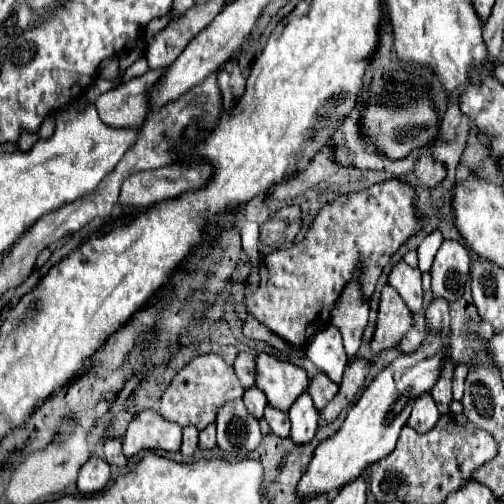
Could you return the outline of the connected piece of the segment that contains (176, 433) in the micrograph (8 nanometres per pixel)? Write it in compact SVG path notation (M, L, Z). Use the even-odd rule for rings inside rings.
M153 409L139 411L127 427L123 437L123 453L127 457L151 449L151 451L173 451L177 453L181 447L183 429L165 417L161 417Z

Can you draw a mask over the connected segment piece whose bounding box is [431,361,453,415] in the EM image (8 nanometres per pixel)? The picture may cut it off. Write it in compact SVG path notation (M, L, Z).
M447 361L445 369L443 369L443 373L441 373L441 377L439 377L439 381L437 381L435 387L431 389L431 395L433 395L433 399L435 399L441 415L449 413L449 405L451 405L451 401L453 401L451 375L453 375L453 365L451 365L451 361Z

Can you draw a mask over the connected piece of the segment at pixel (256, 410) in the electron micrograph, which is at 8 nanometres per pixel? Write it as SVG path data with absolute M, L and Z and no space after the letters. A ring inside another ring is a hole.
M259 387L247 389L243 395L243 401L245 401L245 407L253 413L253 417L257 417L257 419L263 417L263 409L267 407L267 397Z

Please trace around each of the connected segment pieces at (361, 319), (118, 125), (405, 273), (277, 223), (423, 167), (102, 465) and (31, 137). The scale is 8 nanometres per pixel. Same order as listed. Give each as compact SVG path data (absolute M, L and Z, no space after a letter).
M353 281L351 285L347 285L345 293L342 293L337 301L335 313L331 313L331 325L335 325L341 331L345 351L349 357L353 357L361 345L367 319L369 307L363 305L363 301L359 301L359 285L357 281Z
M165 67L163 69L149 69L145 75L131 77L127 83L115 87L113 91L99 95L95 101L95 107L97 107L101 121L113 129L137 129L137 127L141 127L147 113L149 113L149 91L163 77L163 73L165 73Z
M405 261L397 263L389 275L389 285L401 295L401 299L413 313L419 313L423 309L423 289L419 269L409 267Z
M297 205L283 207L261 225L261 241L269 247L279 247L287 237L293 241L301 229L301 223L301 209Z
M423 155L415 163L415 175L417 175L419 185L431 189L431 187L437 187L445 179L447 171L441 161L435 161L431 155Z
M91 455L87 459L87 463L79 471L77 489L83 495L97 493L97 491L101 491L107 485L109 479L111 479L111 467L109 467L109 463L103 457Z
M21 133L21 137L19 137L19 141L17 141L17 147L19 147L19 151L29 151L35 143L37 143L37 139L39 139L39 135L37 133Z

